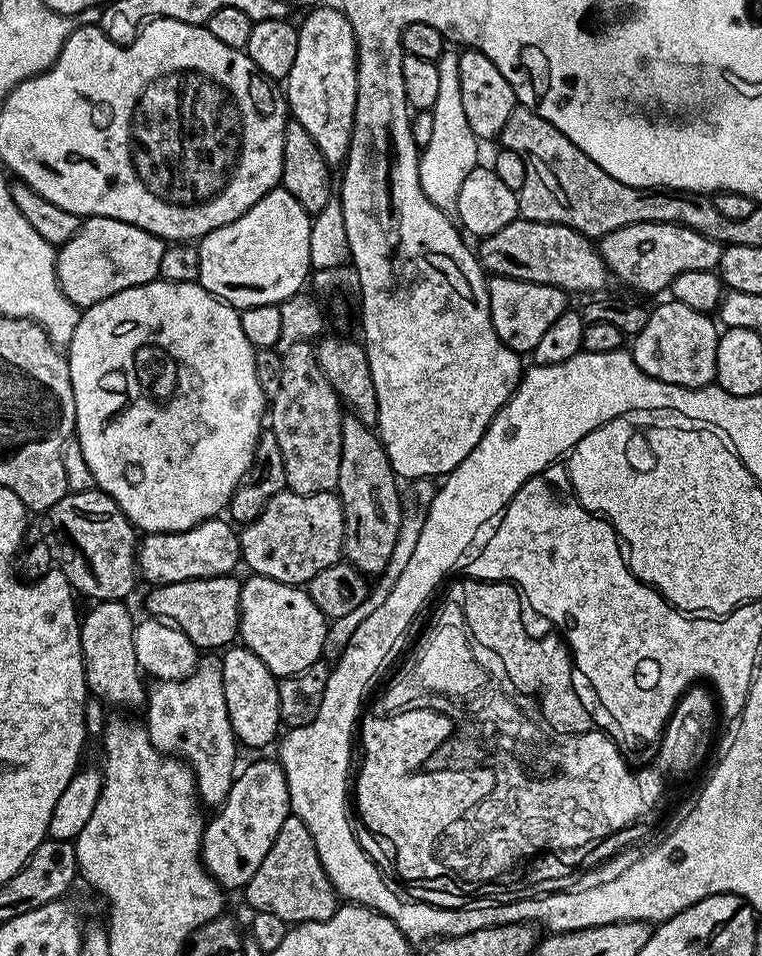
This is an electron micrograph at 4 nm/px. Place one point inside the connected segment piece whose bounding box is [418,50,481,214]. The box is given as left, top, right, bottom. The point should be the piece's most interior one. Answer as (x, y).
(453, 149)

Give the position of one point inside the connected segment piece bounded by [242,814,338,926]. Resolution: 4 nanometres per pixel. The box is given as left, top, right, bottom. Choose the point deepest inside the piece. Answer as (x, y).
(291, 883)

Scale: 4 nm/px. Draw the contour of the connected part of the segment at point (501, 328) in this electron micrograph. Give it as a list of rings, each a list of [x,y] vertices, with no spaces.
[[[492,276],[488,280],[490,318],[498,338],[508,348],[521,354],[530,354],[538,346],[542,334],[569,307],[569,297],[554,286],[515,280],[505,276]]]

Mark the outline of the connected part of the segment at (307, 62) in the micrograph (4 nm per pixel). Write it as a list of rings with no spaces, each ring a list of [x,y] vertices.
[[[313,7],[304,21],[298,24],[298,55],[294,57],[294,66],[290,66],[290,74],[286,81],[286,103],[291,115],[302,126],[306,126],[306,134],[314,138],[322,158],[330,166],[343,165],[352,137],[354,122],[354,106],[356,105],[356,39],[354,30],[339,7]]]

